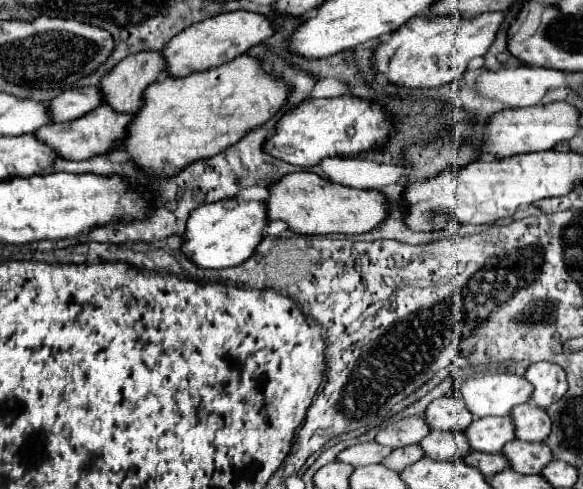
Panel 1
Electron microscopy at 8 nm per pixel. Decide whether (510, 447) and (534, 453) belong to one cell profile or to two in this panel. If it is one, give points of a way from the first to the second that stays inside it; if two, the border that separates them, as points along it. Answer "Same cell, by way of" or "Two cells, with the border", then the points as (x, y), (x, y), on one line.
Same cell, by way of (535, 450)

